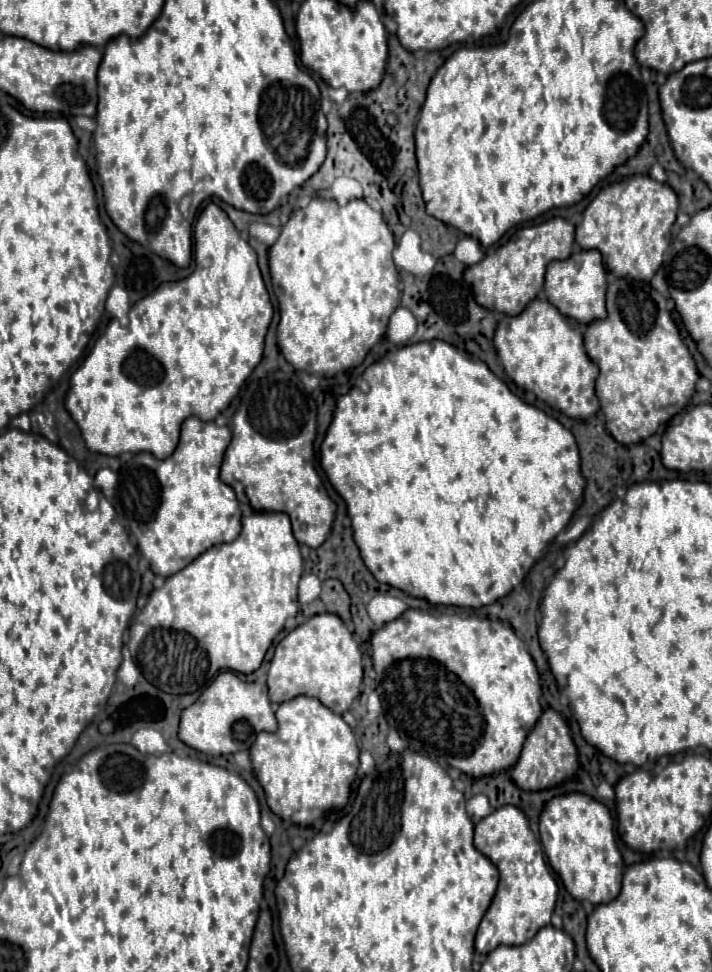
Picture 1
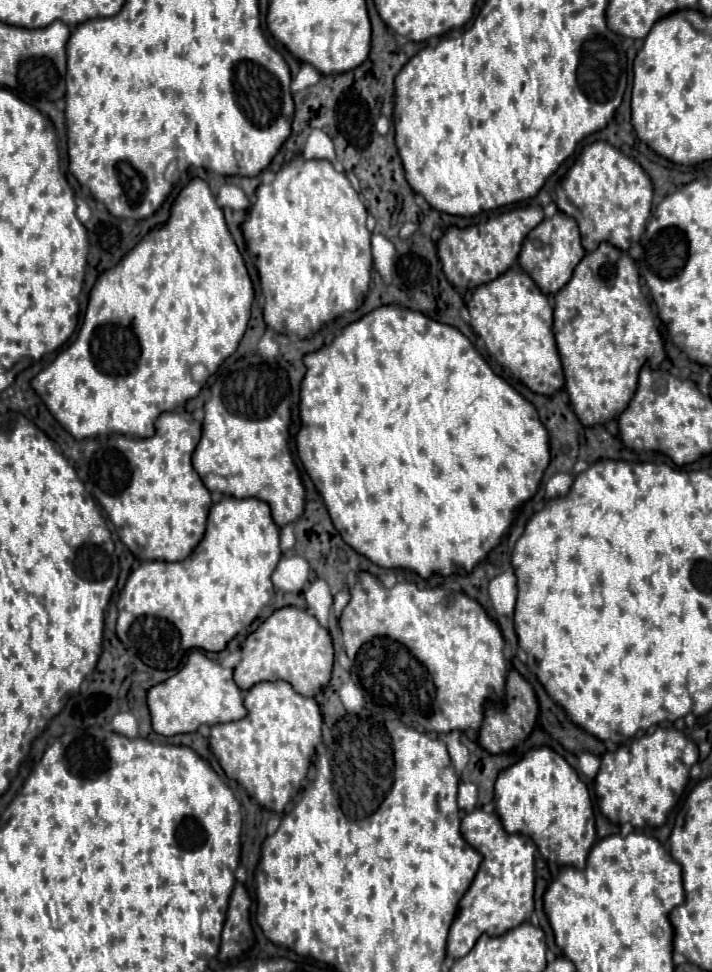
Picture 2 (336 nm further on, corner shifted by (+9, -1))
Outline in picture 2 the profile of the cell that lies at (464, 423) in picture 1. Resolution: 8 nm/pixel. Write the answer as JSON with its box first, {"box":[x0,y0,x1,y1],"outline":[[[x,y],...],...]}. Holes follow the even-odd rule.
{"box":[296,306,550,578],"outline":[[[382,306],[358,322],[348,324],[330,346],[324,346],[314,354],[306,354],[304,364],[308,372],[300,390],[302,424],[300,432],[296,434],[296,450],[308,476],[322,494],[328,514],[342,540],[358,554],[364,554],[370,562],[382,568],[408,568],[414,570],[420,578],[430,578],[434,574],[468,576],[488,556],[488,552],[500,544],[506,530],[518,518],[520,506],[534,498],[544,470],[550,464],[548,432],[540,422],[536,408],[512,386],[508,386],[508,382],[492,372],[492,368],[482,360],[482,356],[460,330],[434,322],[422,312],[412,312],[402,306]]]}

